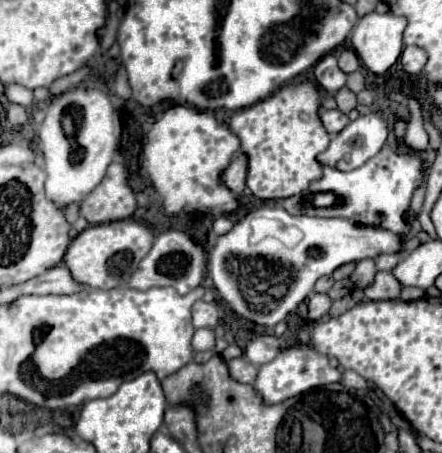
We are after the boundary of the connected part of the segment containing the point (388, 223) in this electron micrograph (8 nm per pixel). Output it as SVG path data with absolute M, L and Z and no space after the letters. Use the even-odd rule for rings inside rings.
M383 148L377 156L373 156L365 166L343 172L331 166L325 166L321 182L313 182L305 194L297 194L293 198L281 200L281 206L285 206L287 212L293 216L319 216L319 218L349 218L361 226L369 228L383 228L391 230L399 236L409 234L411 222L405 218L405 214L411 210L411 198L413 192L423 184L423 164L425 160L419 158L413 150L391 150ZM317 192L333 192L341 204L333 208L315 208L313 196Z

